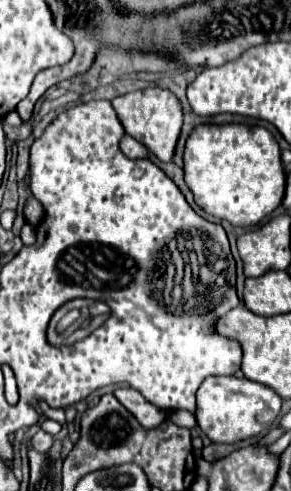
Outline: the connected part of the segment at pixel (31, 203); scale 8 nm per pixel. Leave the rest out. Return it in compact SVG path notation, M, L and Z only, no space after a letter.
M29 198L25 204L25 220L31 224L39 224L41 216L43 216L43 206L35 198Z

